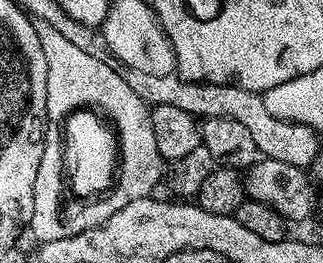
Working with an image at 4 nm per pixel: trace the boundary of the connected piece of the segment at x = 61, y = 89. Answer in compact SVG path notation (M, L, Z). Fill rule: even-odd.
M36 19L34 25L37 31L37 41L41 41L41 49L45 53L47 94L54 97L53 105L56 115L65 117L61 108L71 112L84 106L83 87L107 87L107 93L101 99L102 106L106 108L113 101L123 101L123 107L127 107L127 119L131 123L131 127L127 127L127 133L125 133L125 137L131 137L131 139L125 139L125 143L127 143L125 153L121 153L123 183L119 183L119 191L115 191L115 199L107 199L107 203L99 203L99 207L91 207L91 211L87 211L87 215L81 215L76 220L55 219L56 195L59 191L59 160L55 147L57 137L54 136L52 129L47 129L44 162L41 170L37 173L37 181L33 185L33 211L29 215L29 231L36 235L39 243L48 243L57 241L61 237L76 235L85 229L93 229L97 225L101 225L101 221L113 217L113 213L117 213L117 209L125 209L125 205L129 205L129 201L148 198L154 192L151 190L164 178L165 161L157 153L157 141L154 140L150 110L139 94L132 89L130 80L116 70L110 62L102 63L97 56L90 55L87 47L73 45L73 41L69 41L61 33L57 33L57 29L53 29L53 25L49 25L49 21Z

